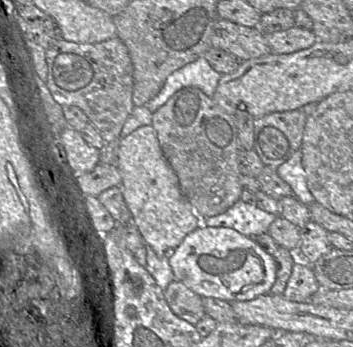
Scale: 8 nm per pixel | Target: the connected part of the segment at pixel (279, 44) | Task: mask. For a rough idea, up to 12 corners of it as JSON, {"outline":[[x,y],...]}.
{"outline":[[293,26],[265,33],[274,54],[290,54],[318,41],[312,30]]}

